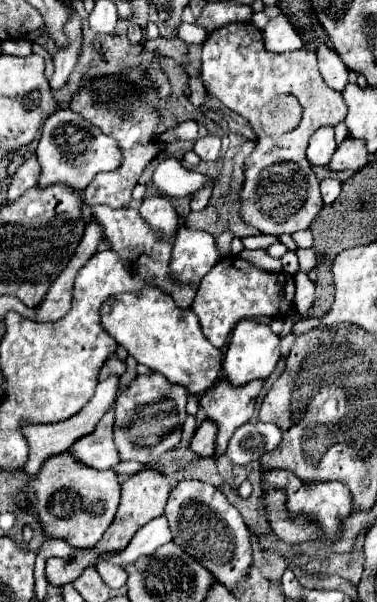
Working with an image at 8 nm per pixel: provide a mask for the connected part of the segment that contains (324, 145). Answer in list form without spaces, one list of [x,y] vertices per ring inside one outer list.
[[[321,127],[313,133],[309,147],[307,147],[307,161],[313,167],[325,167],[333,153],[335,153],[335,139],[333,139],[333,127]]]

